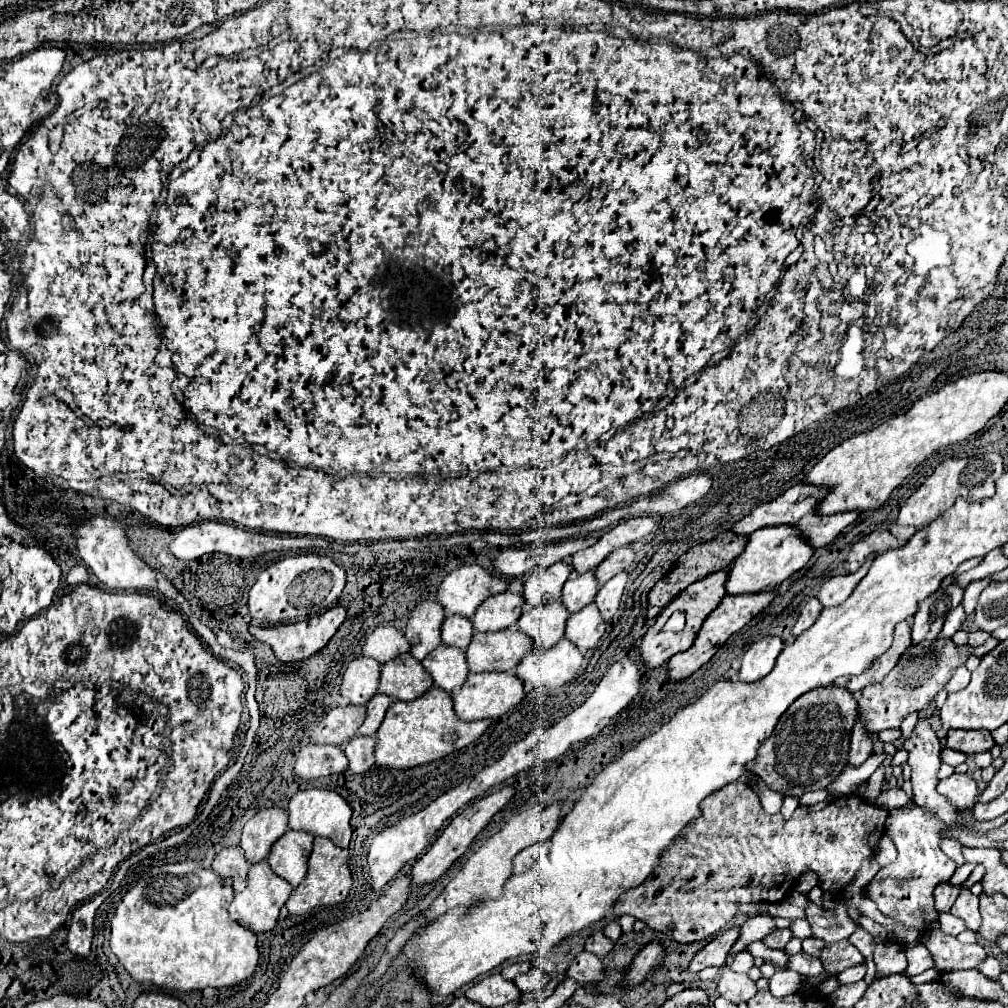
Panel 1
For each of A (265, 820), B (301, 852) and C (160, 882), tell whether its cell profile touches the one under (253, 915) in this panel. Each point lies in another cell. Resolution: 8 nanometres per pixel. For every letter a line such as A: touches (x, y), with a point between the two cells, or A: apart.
A: touches (258, 862)
B: touches (278, 875)
C: touches (236, 921)

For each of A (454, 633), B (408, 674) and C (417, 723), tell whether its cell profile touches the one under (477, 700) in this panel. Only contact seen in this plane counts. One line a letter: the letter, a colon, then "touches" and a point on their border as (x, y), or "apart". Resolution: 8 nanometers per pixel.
A: apart
B: apart
C: touches (465, 719)

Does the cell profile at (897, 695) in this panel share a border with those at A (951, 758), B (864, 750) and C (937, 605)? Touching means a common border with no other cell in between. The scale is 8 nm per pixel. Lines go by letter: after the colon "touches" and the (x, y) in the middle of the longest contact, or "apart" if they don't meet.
A: apart
B: touches (865, 724)
C: touches (924, 641)

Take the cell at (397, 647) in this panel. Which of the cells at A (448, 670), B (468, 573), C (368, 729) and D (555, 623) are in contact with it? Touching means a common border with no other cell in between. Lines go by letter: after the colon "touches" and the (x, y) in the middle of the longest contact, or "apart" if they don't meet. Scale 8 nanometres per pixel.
A: apart
B: apart
C: apart
D: apart

